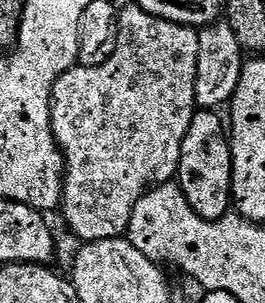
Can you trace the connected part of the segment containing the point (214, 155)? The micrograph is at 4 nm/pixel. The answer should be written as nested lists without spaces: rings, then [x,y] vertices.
[[[212,108],[197,109],[190,128],[186,131],[186,140],[182,140],[180,173],[178,185],[190,208],[198,212],[200,218],[208,222],[218,220],[233,209],[232,204],[232,144],[230,130]]]

